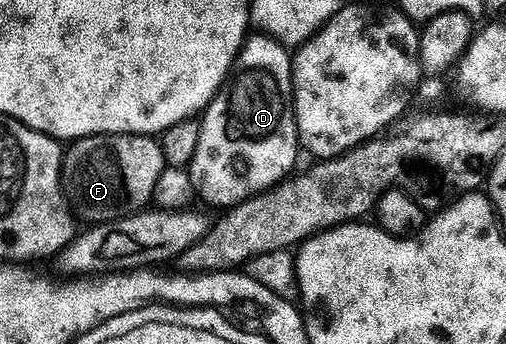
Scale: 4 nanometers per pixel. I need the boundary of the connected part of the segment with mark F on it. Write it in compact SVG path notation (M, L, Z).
M114 135L82 137L67 146L62 157L62 193L66 201L68 197L67 204L71 212L79 220L81 217L88 227L112 225L127 217L135 217L142 207L138 199L133 197L132 189L129 189L128 177L123 168L123 156L119 154L117 136Z

